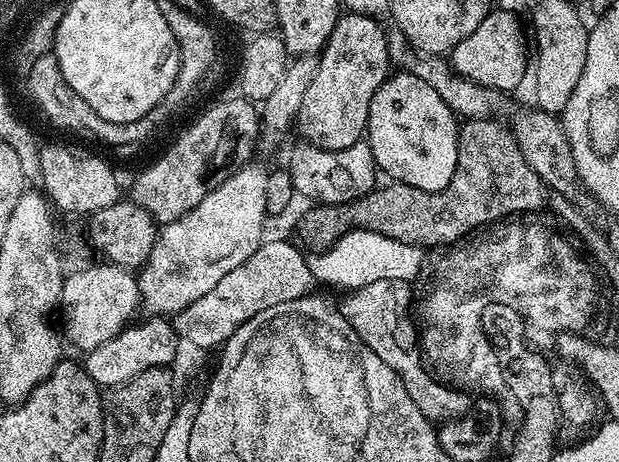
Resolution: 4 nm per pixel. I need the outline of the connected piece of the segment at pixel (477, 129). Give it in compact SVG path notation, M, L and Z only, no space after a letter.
M484 117L481 119L469 119L466 120L466 122L464 122L462 124L462 126L460 126L459 128L459 148L457 149L457 169L453 169L453 177L451 178L451 180L449 181L449 185L445 185L445 189L441 189L440 191L422 191L421 189L417 189L416 187L405 187L403 186L403 184L401 183L397 183L394 181L388 182L386 184L388 187L383 187L383 185L379 185L376 186L375 190L370 191L370 193L368 193L367 195L362 195L360 199L355 199L352 201L352 203L336 203L334 205L311 205L308 206L308 211L304 213L303 215L303 239L305 242L308 243L310 250L312 252L320 252L320 251L325 251L330 249L330 247L337 242L341 236L343 234L345 234L347 231L351 230L352 228L363 228L365 230L373 230L374 233L379 233L380 235L384 236L384 237L389 237L394 239L394 241L399 241L399 242L405 242L408 243L411 246L417 246L419 248L422 249L432 249L432 248L436 248L436 247L445 247L448 245L455 245L457 243L459 243L460 240L465 240L468 238L468 236L470 236L472 233L478 232L480 229L478 229L478 227L483 227L486 225L486 223L493 223L492 225L498 224L500 221L503 220L499 220L498 219L503 219L506 217L506 215L515 215L518 213L518 211L535 211L538 209L539 206L544 204L546 204L548 202L549 199L549 188L547 186L544 185L544 183L541 181L541 177L537 177L537 173L533 173L533 169L531 169L529 167L529 161L525 161L525 153L521 153L521 149L519 148L519 146L517 145L517 141L515 140L515 133L514 130L512 130L512 128L510 126L507 127L505 124L503 123L498 123L497 120L495 120L495 117Z

